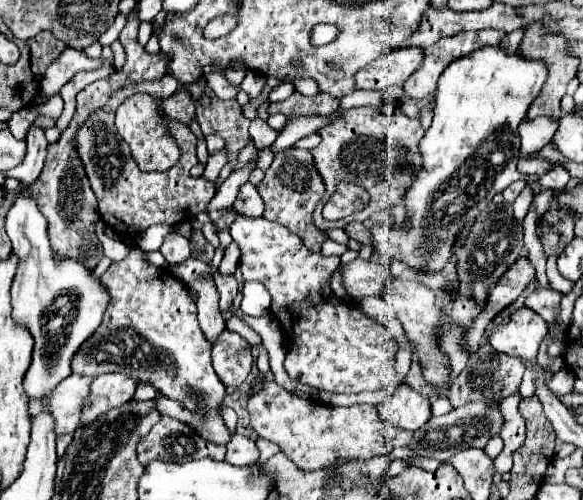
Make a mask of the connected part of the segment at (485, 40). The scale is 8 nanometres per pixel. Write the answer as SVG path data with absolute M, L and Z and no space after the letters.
M478 30L438 40L434 46L430 46L418 70L404 82L404 96L408 98L432 96L436 90L438 76L450 62L458 60L460 56L468 56L484 46L496 46L504 36L506 32L500 30Z

